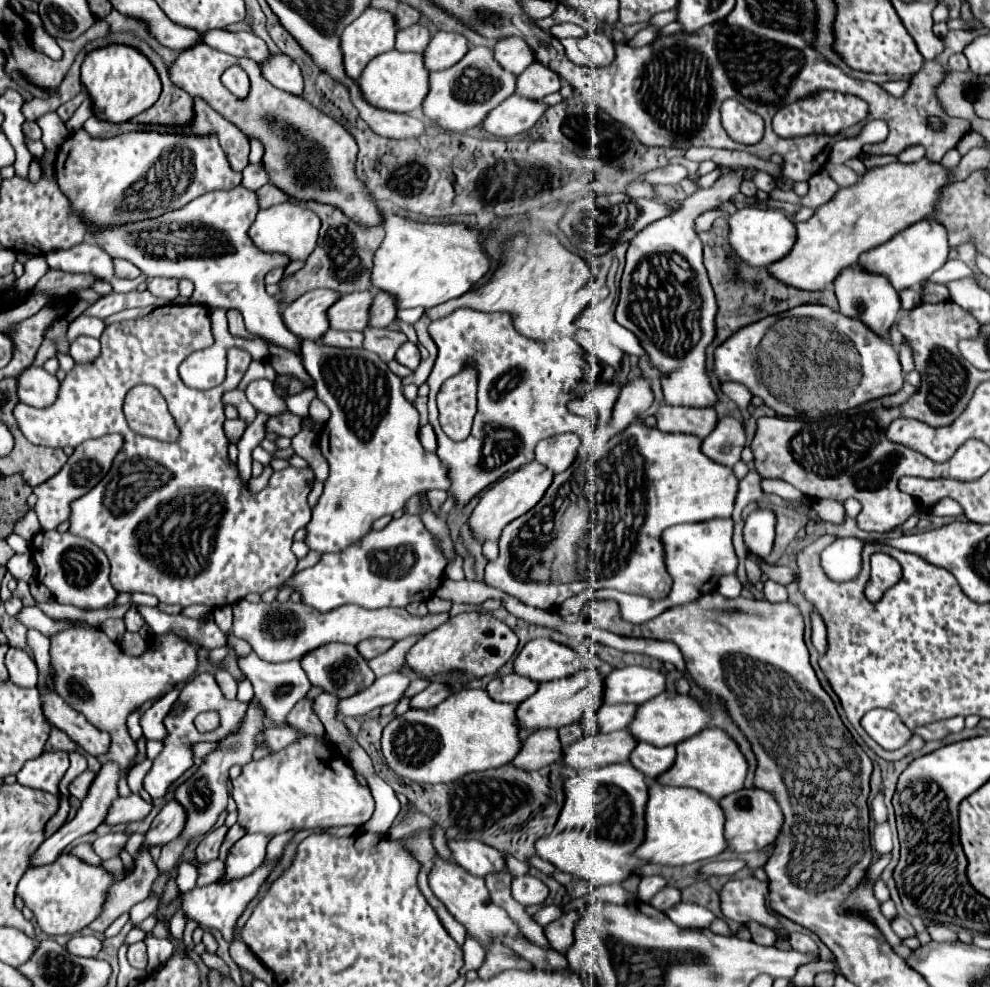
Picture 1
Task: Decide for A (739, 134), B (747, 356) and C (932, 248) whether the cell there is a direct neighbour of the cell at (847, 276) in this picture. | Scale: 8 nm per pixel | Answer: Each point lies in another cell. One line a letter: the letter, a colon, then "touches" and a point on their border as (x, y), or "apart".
A: apart
B: touches (863, 323)
C: touches (881, 274)

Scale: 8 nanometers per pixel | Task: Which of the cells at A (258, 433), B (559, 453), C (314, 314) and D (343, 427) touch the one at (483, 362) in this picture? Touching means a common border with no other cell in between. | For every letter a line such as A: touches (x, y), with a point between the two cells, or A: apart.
A: apart
B: touches (549, 437)
C: apart
D: touches (447, 468)

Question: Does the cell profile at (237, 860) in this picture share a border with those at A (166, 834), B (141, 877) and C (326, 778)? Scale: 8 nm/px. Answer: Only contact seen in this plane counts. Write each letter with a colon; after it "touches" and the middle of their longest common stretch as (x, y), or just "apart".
A: apart
B: apart
C: touches (260, 832)

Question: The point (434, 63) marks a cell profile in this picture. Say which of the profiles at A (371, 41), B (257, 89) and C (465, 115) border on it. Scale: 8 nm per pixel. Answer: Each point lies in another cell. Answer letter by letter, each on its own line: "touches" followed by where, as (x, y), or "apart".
A: apart
B: apart
C: touches (454, 64)

